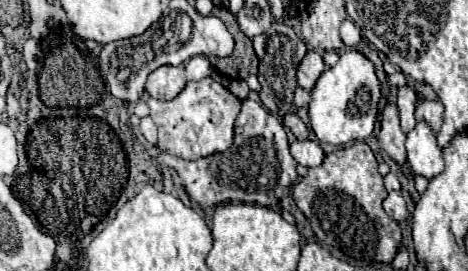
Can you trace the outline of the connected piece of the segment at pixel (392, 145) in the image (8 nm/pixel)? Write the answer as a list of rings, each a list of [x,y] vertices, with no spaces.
[[[385,105],[385,109],[383,109],[379,143],[385,149],[385,153],[397,163],[397,167],[403,167],[407,163],[405,135],[399,127],[399,113],[397,113],[395,105]]]

